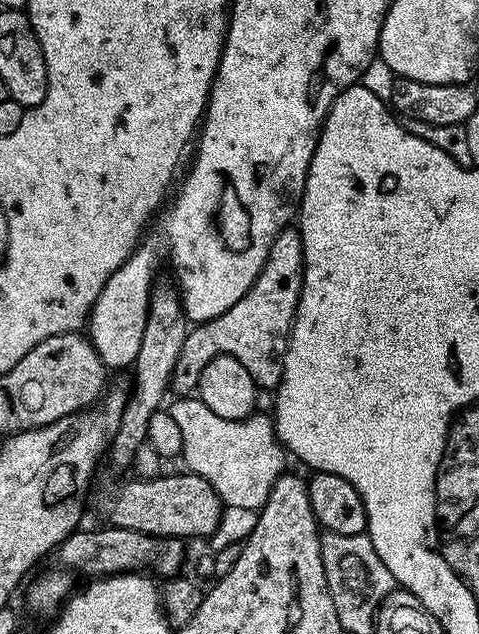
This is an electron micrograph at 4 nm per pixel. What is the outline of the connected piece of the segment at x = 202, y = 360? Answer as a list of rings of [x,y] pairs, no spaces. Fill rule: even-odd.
[[[279,230],[256,281],[232,309],[187,330],[184,349],[180,349],[180,357],[176,357],[170,378],[170,391],[175,396],[197,392],[204,367],[217,355],[231,355],[240,361],[259,388],[277,388],[284,373],[290,331],[294,328],[294,314],[302,292],[302,236],[297,230],[290,230]]]

